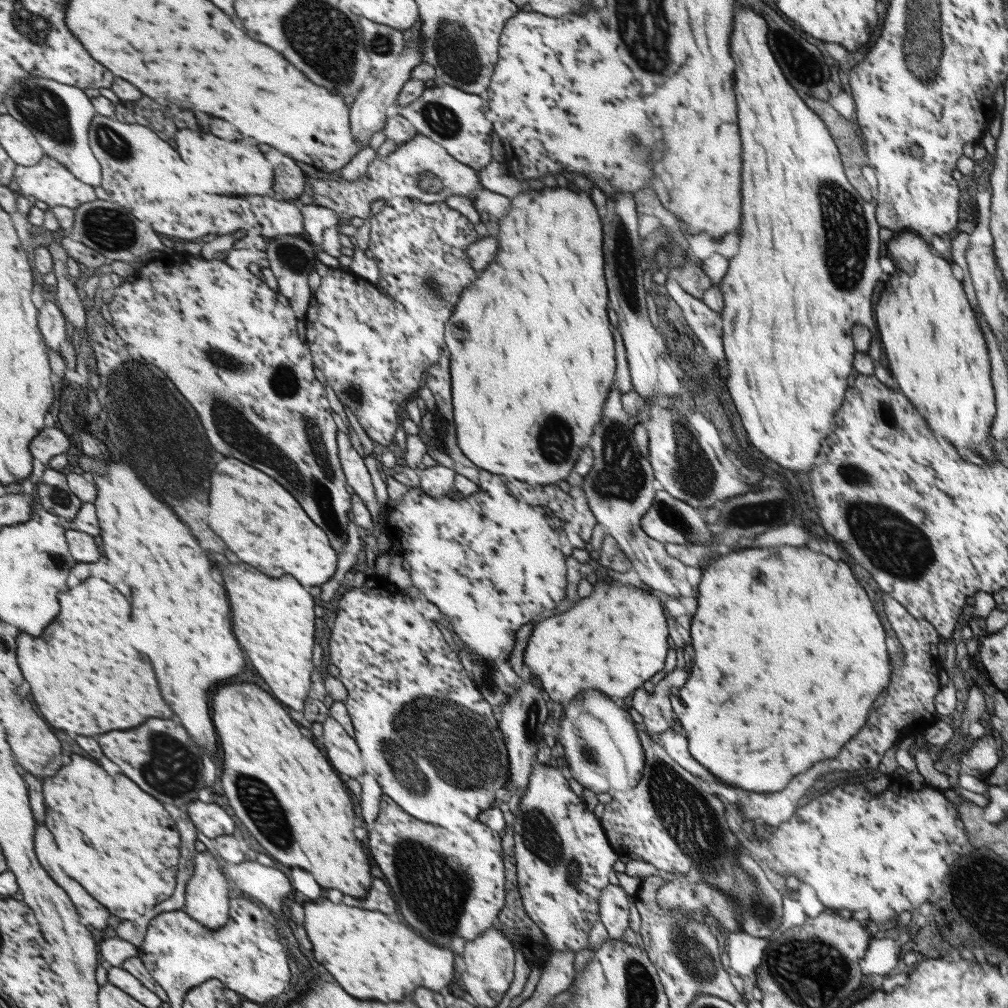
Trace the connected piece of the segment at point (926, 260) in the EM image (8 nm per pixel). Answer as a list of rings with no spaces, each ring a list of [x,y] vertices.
[[[903,230],[897,232],[888,242],[888,252],[896,264],[894,278],[886,282],[886,288],[876,306],[880,338],[890,360],[890,372],[898,380],[902,393],[917,408],[930,428],[938,436],[950,440],[956,448],[978,450],[980,444],[986,444],[990,438],[990,426],[996,414],[994,406],[994,388],[990,380],[990,360],[984,340],[983,330],[976,322],[976,314],[964,294],[962,282],[954,278],[950,264],[940,258],[940,254],[926,244],[918,233]]]

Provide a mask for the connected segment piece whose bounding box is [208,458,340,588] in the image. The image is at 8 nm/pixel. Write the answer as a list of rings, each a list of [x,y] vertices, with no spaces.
[[[228,458],[220,462],[214,472],[212,494],[214,502],[208,516],[210,522],[214,522],[212,528],[226,538],[228,546],[232,546],[244,562],[276,577],[294,575],[307,588],[326,585],[336,576],[340,556],[326,530],[322,530],[298,498],[270,474],[242,460]]]

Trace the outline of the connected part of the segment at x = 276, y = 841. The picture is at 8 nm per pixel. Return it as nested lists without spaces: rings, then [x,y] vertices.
[[[258,684],[222,688],[214,698],[214,718],[226,754],[226,772],[222,782],[230,798],[229,804],[244,824],[248,822],[251,834],[270,850],[276,860],[316,874],[324,888],[338,888],[354,898],[364,898],[372,886],[372,876],[364,846],[354,836],[354,800],[346,782],[320,746],[302,732],[286,706]]]

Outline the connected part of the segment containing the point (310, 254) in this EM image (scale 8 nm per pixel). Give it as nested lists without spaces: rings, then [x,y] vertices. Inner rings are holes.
[[[280,235],[274,237],[274,241],[269,243],[266,251],[270,255],[270,268],[278,275],[280,292],[290,300],[294,300],[294,310],[298,312],[298,318],[306,318],[308,308],[314,298],[314,292],[310,286],[310,276],[316,270],[316,262],[318,262],[316,248],[303,236]]]

